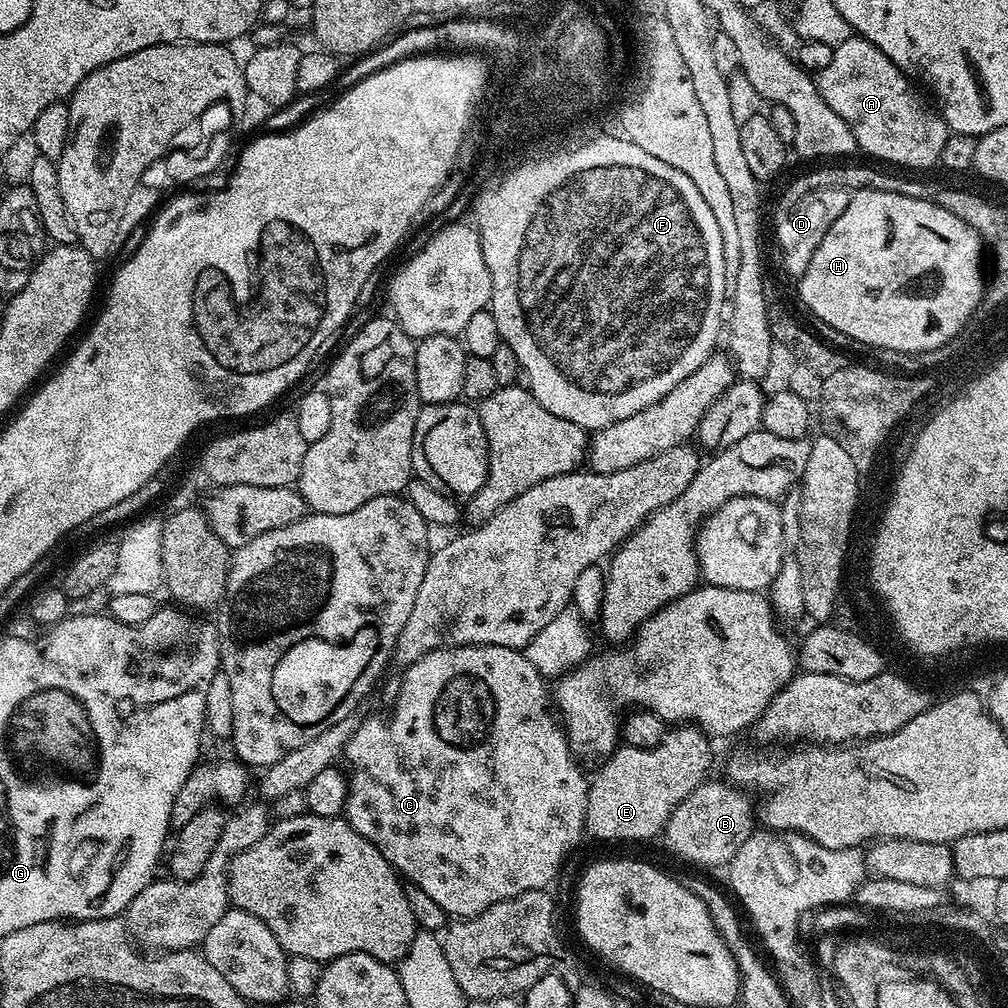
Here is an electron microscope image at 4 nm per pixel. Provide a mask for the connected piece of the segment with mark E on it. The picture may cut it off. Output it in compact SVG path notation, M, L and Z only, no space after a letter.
M687 722L672 726L664 733L664 741L653 748L617 747L616 753L606 763L595 769L586 798L584 826L587 835L600 840L652 840L661 835L667 820L679 804L701 783L709 779L712 768L712 748L709 737L701 728Z

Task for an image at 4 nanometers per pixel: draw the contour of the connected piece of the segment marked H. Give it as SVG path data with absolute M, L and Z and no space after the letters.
M862 188L851 193L846 210L843 210L842 214L835 219L834 224L826 230L821 244L814 250L804 276L798 280L800 300L822 323L829 324L834 331L841 332L844 336L849 336L852 342L868 344L870 347L882 347L889 354L895 354L895 352L912 352L912 354L929 352L932 354L963 333L966 328L964 323L972 315L973 317L977 315L986 285L985 273L980 273L980 246L982 248L979 233L962 219L955 217L949 210L936 204L935 199L919 200L918 198L906 198L902 194Z

